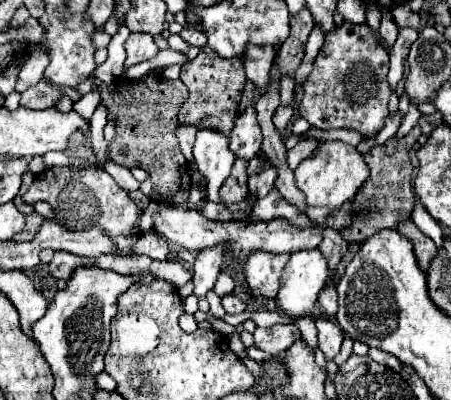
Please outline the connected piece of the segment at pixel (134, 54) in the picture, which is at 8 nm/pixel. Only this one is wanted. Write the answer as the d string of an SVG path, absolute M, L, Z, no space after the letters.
M132 32L130 38L126 40L126 68L134 66L138 62L146 62L152 60L158 54L158 46L154 44L154 38L150 34L136 34Z

